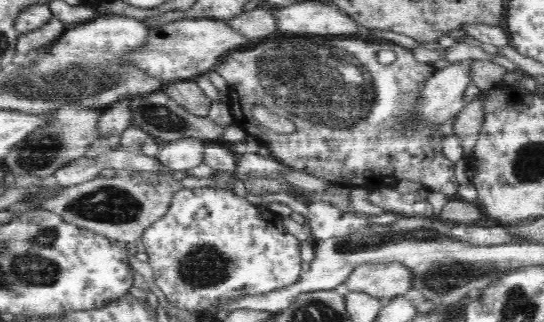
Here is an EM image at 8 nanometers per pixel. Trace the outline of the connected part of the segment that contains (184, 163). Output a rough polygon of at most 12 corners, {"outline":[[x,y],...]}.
{"outline":[[199,139],[163,144],[157,157],[170,171],[204,164]]}

